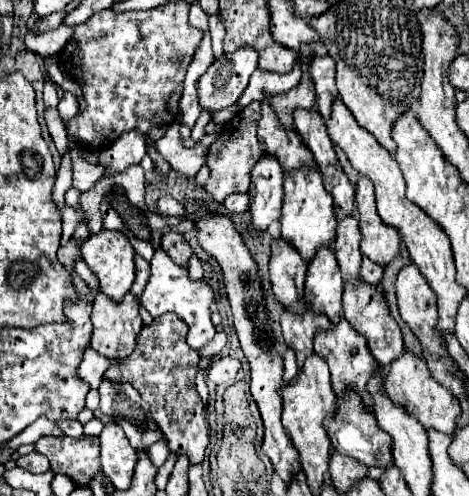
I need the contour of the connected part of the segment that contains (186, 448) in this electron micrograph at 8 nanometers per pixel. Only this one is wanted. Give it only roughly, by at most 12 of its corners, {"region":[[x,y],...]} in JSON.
{"region":[[176,314],[142,328],[104,372],[152,406],[170,452],[200,464],[210,442],[200,362]]}

